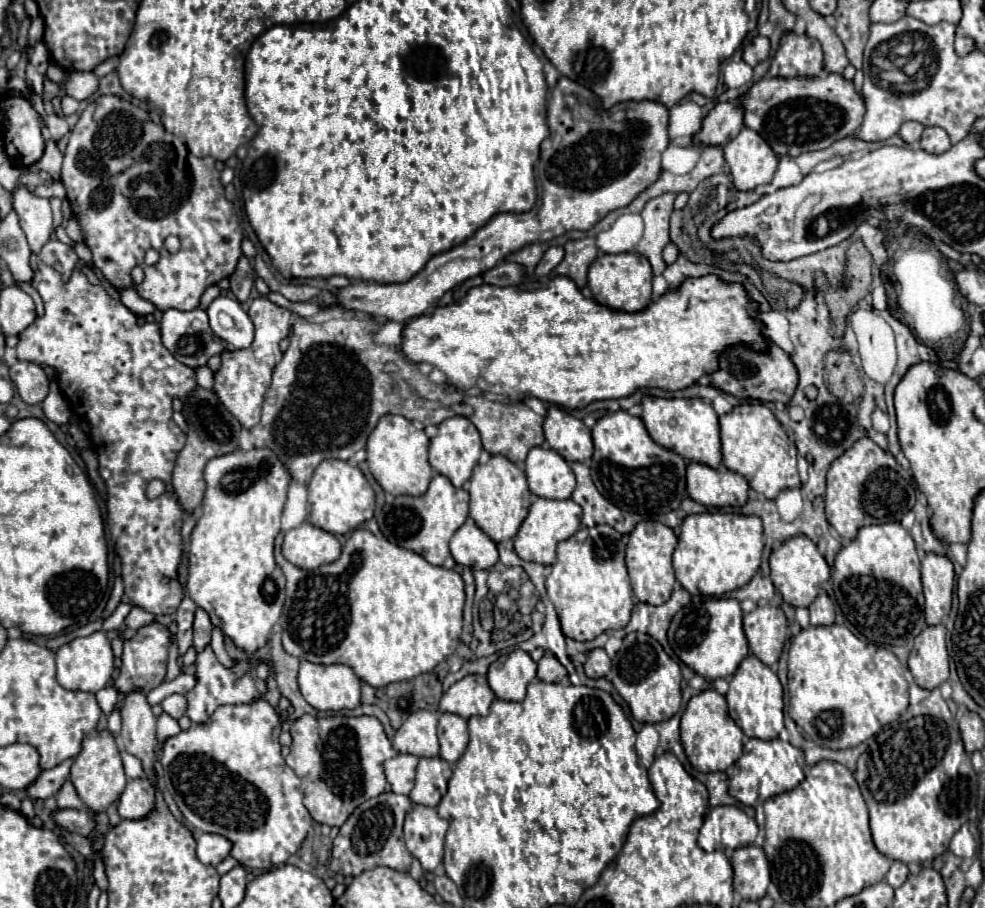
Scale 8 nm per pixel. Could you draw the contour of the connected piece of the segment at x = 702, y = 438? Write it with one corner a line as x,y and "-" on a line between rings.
644,396
642,398
642,422
650,434
650,438
668,448
678,452
680,456
708,464
712,468
718,468
722,462
720,454
720,426
718,426
718,414
714,408
700,400
700,398
656,398
656,396

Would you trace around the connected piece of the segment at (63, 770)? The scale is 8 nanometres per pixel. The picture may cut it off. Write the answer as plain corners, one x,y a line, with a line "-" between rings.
64,760
62,764
50,768
50,770
44,770
38,776
38,780
26,788
26,794
30,798
52,798
52,796
56,796
58,790
62,788
62,784
68,780
70,766
72,766
72,760

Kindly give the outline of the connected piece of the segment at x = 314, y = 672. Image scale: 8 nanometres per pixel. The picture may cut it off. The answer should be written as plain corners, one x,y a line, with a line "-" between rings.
302,660
298,672
300,692
316,710
344,710
360,704
360,680
344,664
312,664

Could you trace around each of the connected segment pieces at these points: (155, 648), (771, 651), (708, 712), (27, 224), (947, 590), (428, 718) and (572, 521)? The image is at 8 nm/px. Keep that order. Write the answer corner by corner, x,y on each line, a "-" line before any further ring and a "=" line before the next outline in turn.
154,622
148,626
142,626
138,634
132,640
124,642
124,654
122,654
122,668
118,678
114,680
116,686
122,692
130,692
134,688
142,688
144,692
154,690
164,682
166,676
166,664
168,664
168,644
170,644
168,628
=
758,606
754,612
744,614
744,634
750,650
768,666
778,660
786,642
786,630
788,620
776,606
=
708,688
688,700
680,722
680,734
690,764
700,772
724,772
742,754
744,732
730,718
726,698
718,694
714,688
=
24,184
14,190
14,210
20,218
20,226
28,238
28,244
34,254
50,240
54,214
48,198
40,198
30,192
=
928,552
922,560
922,586
924,586
924,617
926,622
938,624
952,606
955,588
954,564
948,556
=
418,710
408,716
408,720
396,730
392,738
392,746
398,752
414,754
414,756
438,756
440,744
436,736
438,716
428,710
=
536,498
524,518
518,534
514,536
514,550
522,560
538,562
538,564
554,564
556,560
556,544
570,538
580,528
582,508
574,500
548,500

